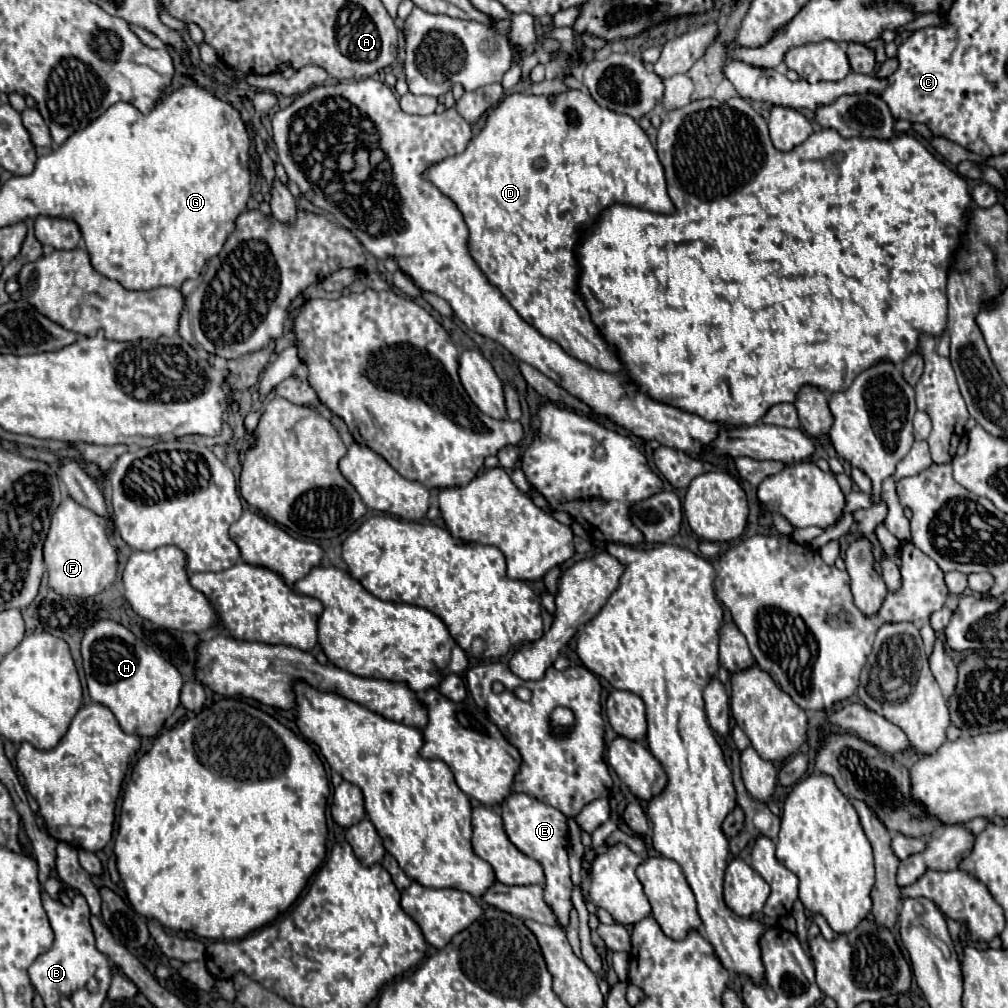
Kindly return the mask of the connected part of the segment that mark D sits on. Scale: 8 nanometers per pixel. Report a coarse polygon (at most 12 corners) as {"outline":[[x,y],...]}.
{"outline":[[587,91],[511,93],[423,177],[523,321],[623,371],[577,293],[611,203],[673,213]]}

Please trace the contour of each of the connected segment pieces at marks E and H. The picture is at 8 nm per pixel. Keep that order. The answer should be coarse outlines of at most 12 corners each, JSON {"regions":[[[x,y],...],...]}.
{"regions":[[[523,793],[501,803],[511,843],[543,865],[545,901],[569,925],[567,817]],[[111,619],[87,627],[91,699],[155,737],[181,673]]]}

